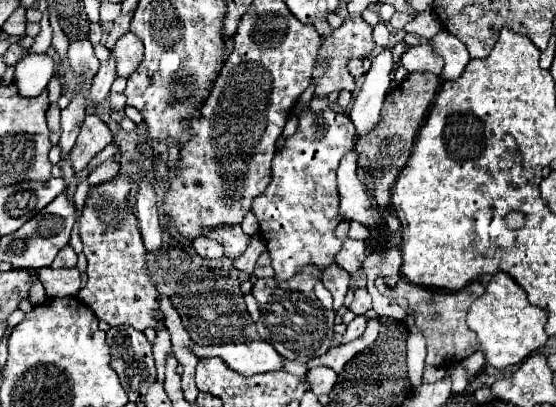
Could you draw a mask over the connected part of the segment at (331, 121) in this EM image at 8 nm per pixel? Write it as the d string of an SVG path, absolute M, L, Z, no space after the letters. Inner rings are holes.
M302 110L298 114L298 130L286 138L284 146L276 152L272 162L272 182L262 196L258 196L252 204L252 212L260 224L260 234L266 240L268 254L272 258L274 278L278 282L292 278L298 270L308 264L318 268L326 268L334 264L334 256L342 248L342 240L336 238L336 228L344 218L338 214L340 198L338 198L338 184L336 184L336 170L340 158L354 148L354 124L346 114L338 112L312 112Z

